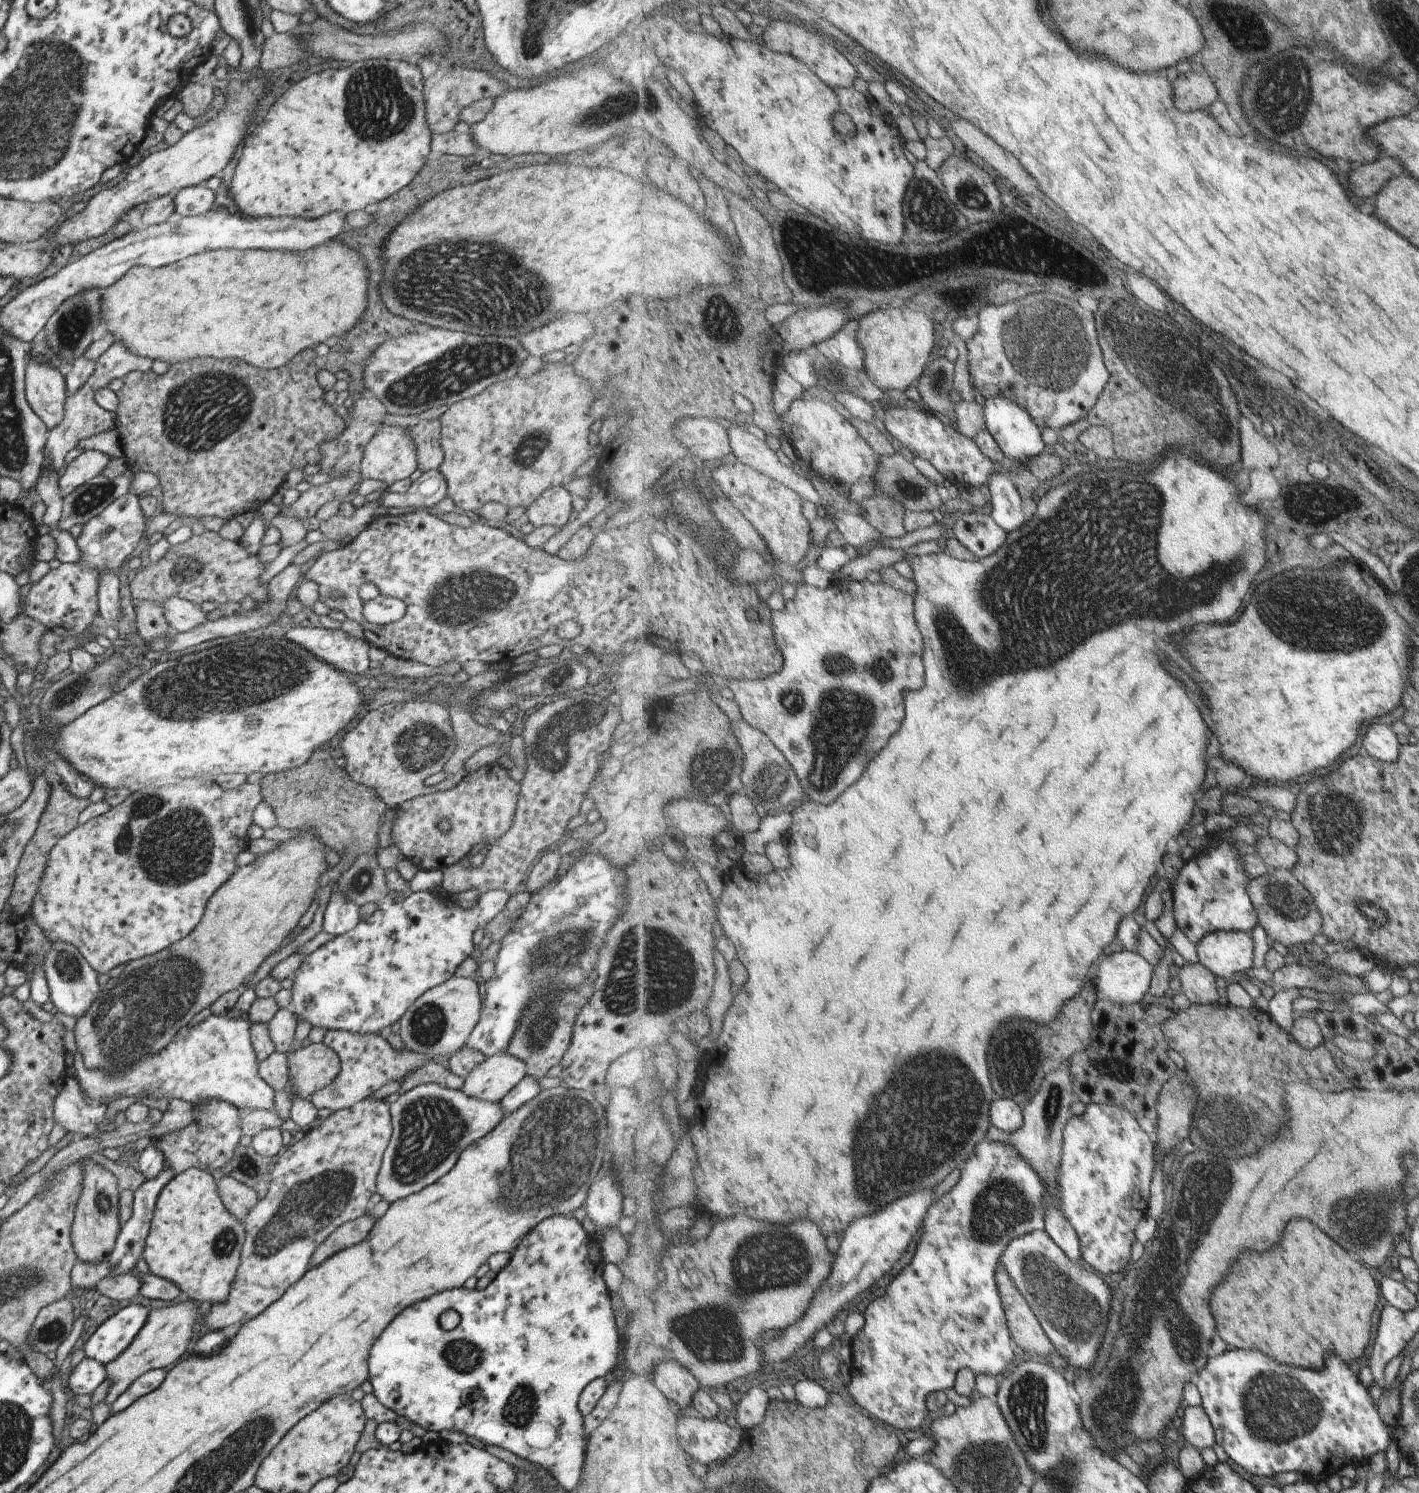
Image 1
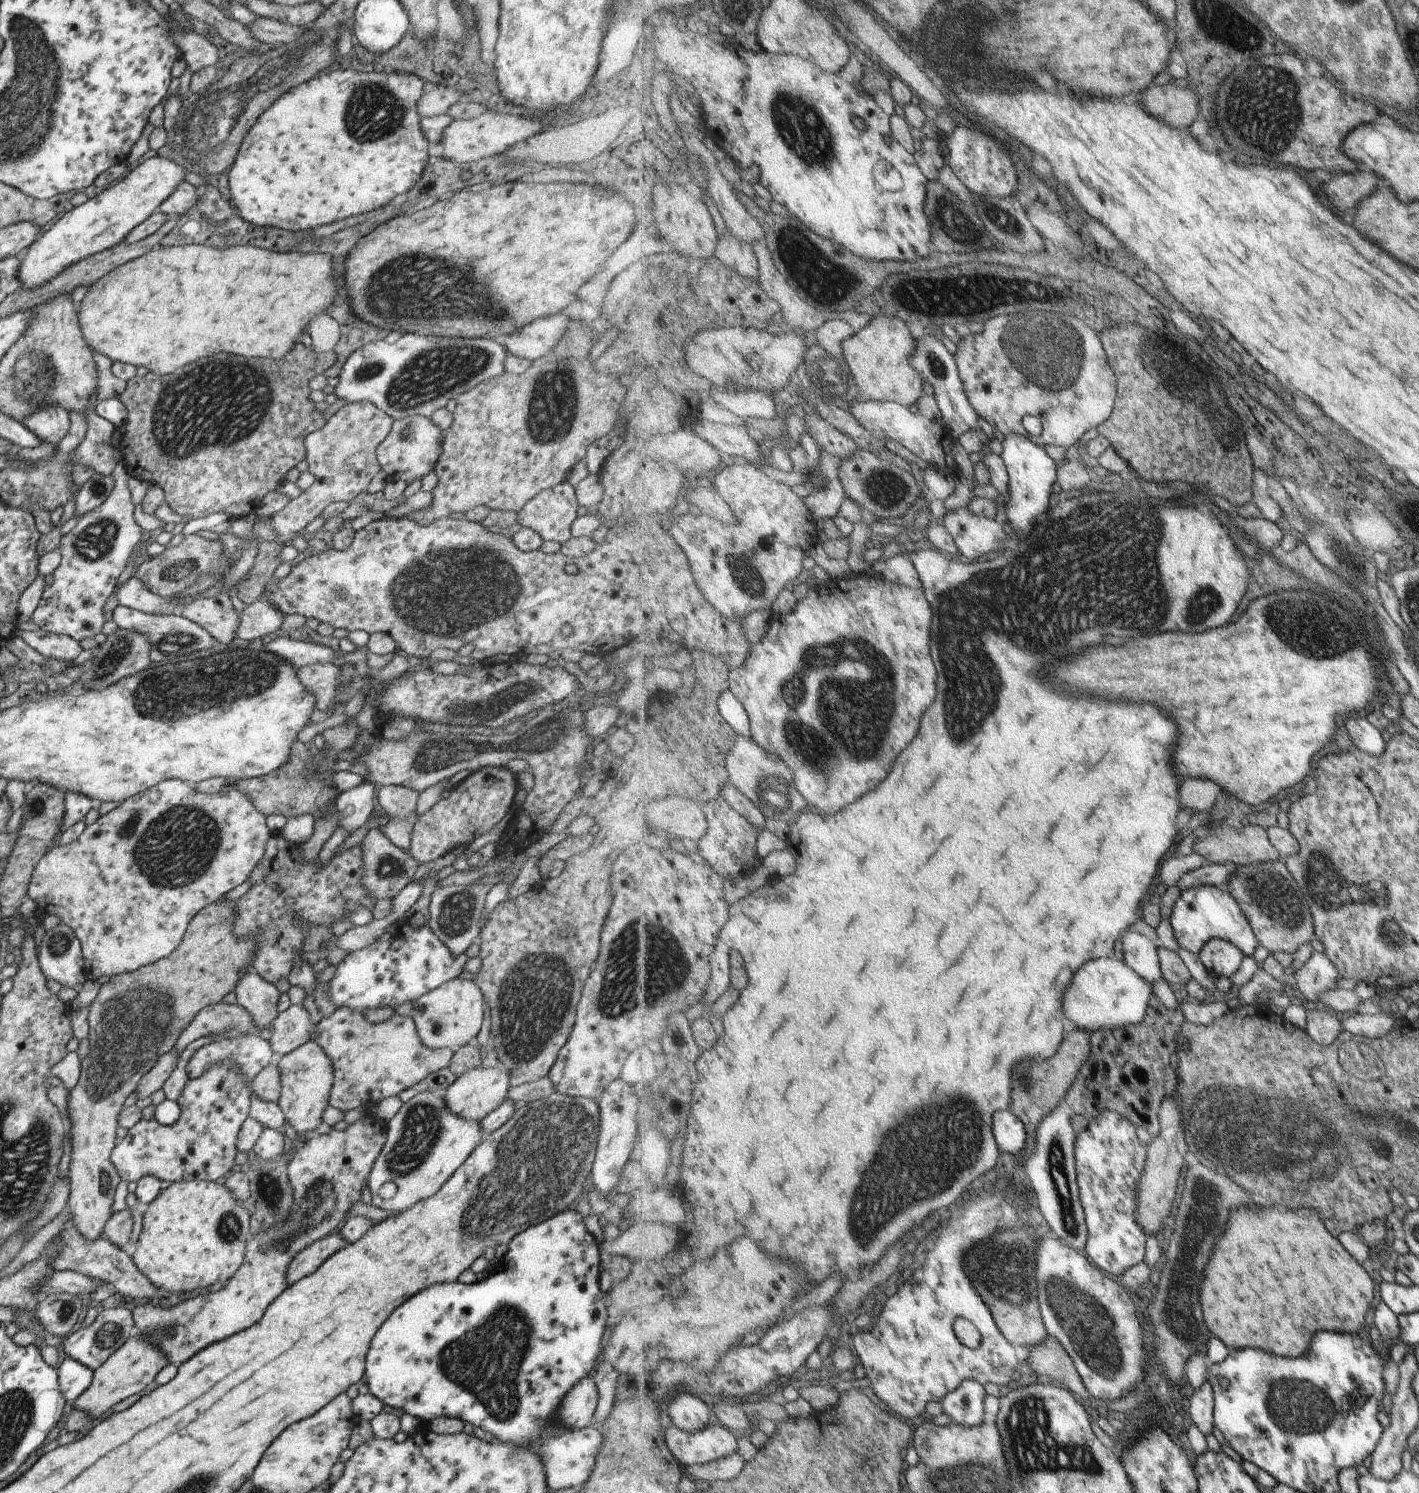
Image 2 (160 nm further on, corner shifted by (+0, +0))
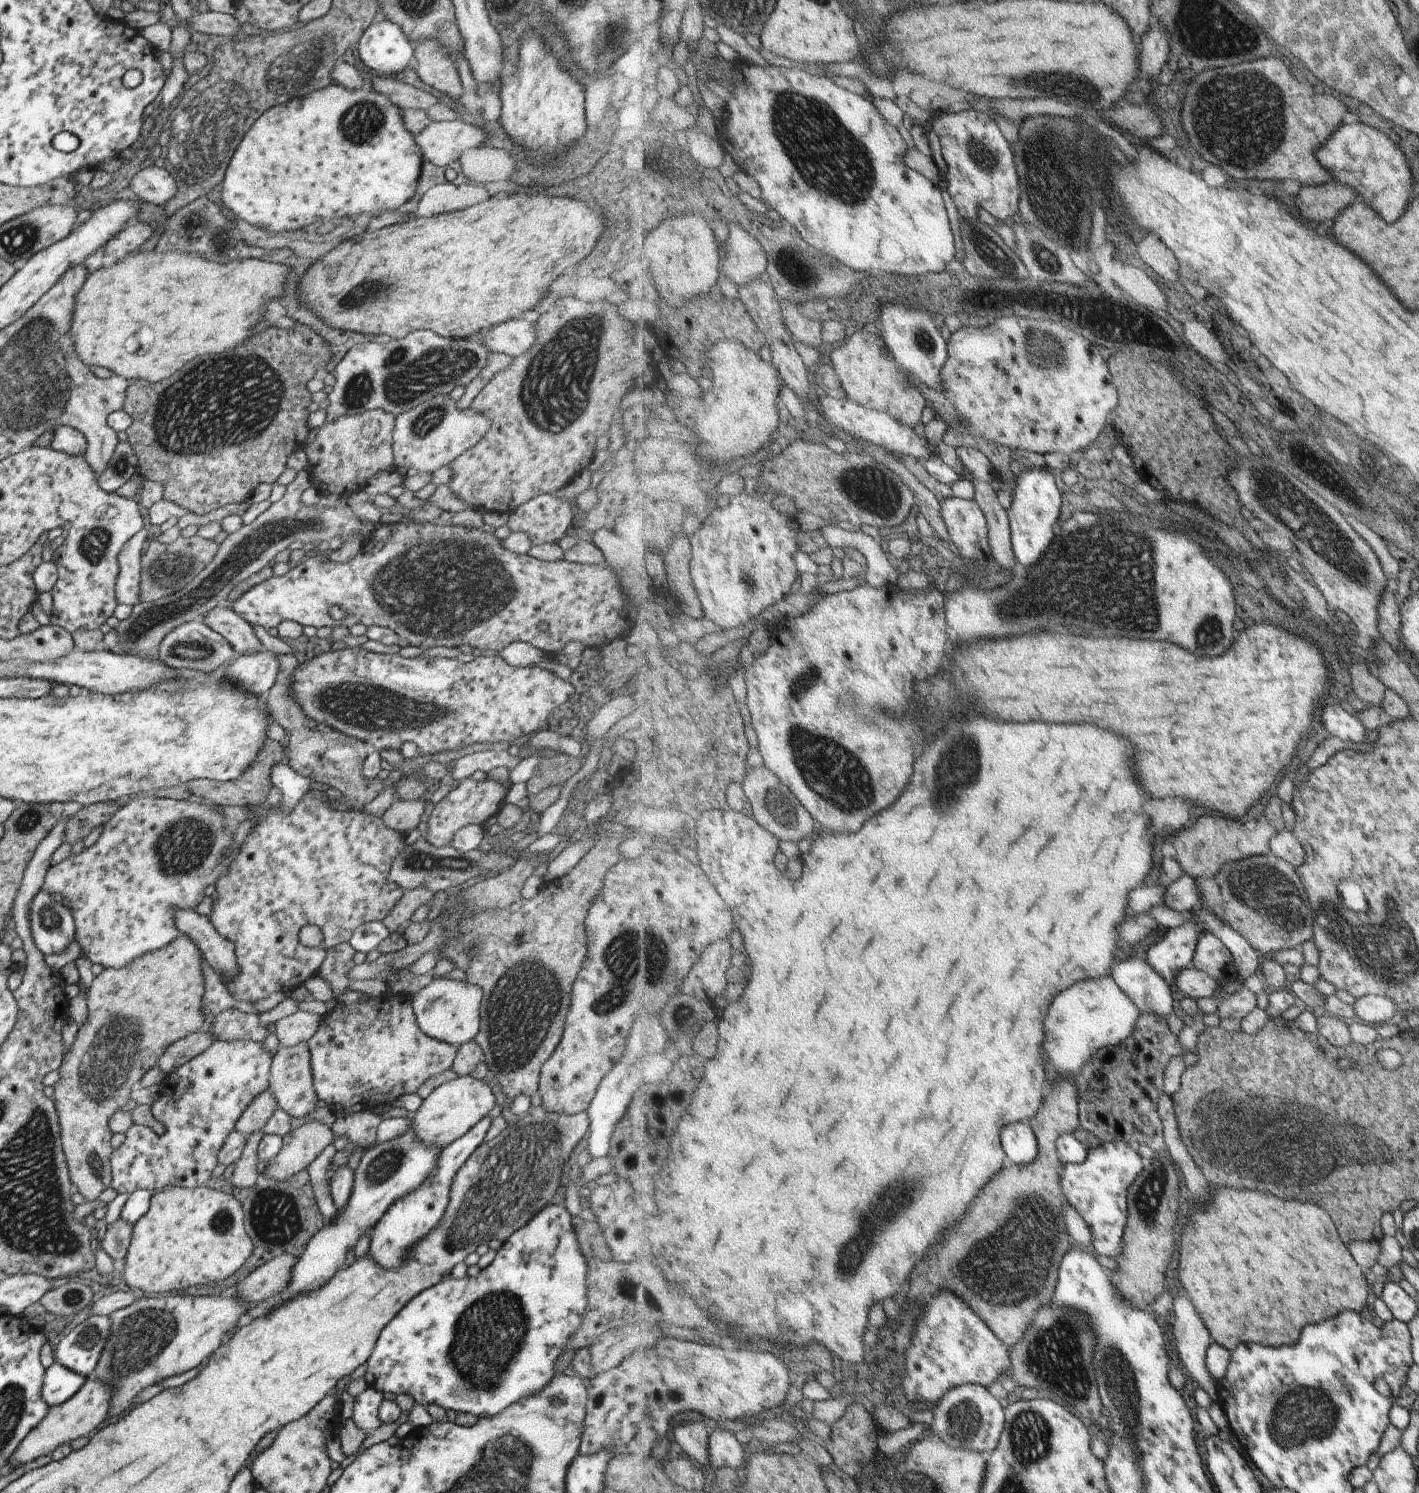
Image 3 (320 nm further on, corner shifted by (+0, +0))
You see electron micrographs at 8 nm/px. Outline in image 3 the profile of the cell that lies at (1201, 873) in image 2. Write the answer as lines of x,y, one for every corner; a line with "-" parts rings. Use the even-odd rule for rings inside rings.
1184,874
1167,888
1165,904
1174,910
1191,913
1203,907
1203,898
1199,889
1198,879

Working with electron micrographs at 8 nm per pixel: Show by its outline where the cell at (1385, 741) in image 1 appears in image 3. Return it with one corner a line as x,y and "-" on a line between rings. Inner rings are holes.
1326,705
1322,709
1321,722
1333,737
1340,740
1362,742
1366,736
1362,724
1341,705

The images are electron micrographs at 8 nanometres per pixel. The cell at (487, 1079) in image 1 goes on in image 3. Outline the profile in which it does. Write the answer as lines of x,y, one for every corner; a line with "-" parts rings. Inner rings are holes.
468,1075
457,1076
454,1080
441,1084
422,1101
421,1106
415,1112
413,1130
422,1143
443,1149
464,1136
498,1103
501,1103
501,1098
494,1094
492,1084
486,1084

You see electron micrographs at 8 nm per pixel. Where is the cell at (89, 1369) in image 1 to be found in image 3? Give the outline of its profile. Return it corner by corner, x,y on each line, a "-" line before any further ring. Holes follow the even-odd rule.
55,1361
45,1370
41,1386
42,1398
49,1407
62,1404
72,1398
85,1381
85,1377

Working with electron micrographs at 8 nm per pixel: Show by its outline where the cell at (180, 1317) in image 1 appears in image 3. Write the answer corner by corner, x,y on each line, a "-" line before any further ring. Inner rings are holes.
86,1378
84,1386
72,1398
49,1408
46,1416
22,1439
7,1463
13,1467
20,1467
34,1458
49,1457
61,1444
70,1443
80,1436
88,1436
107,1418
112,1395
113,1391
110,1391
107,1385
96,1379

